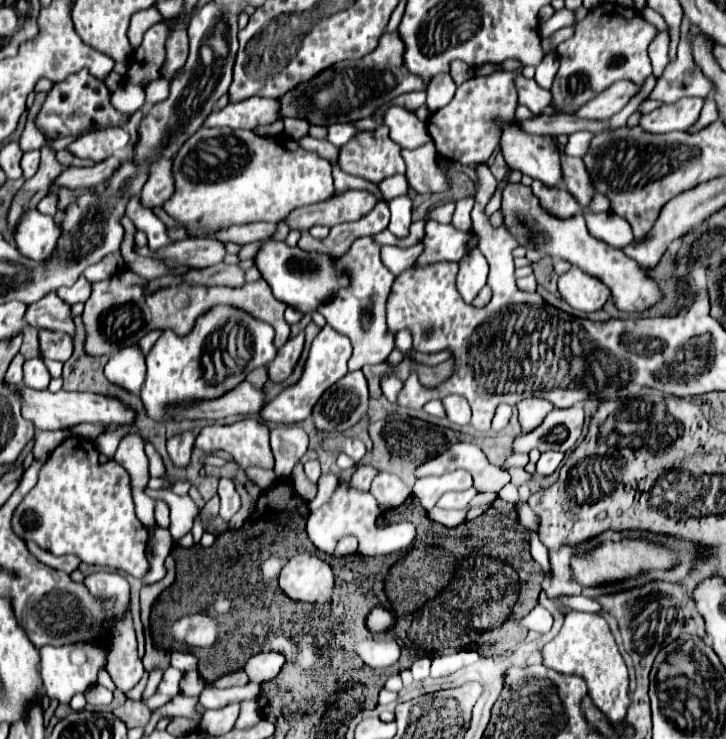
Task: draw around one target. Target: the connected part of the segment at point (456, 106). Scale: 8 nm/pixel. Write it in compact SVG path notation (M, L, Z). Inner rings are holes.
M523 69L491 73L485 77L479 75L459 85L453 101L447 103L443 109L435 111L433 117L427 121L429 135L435 141L439 155L457 161L461 165L487 163L489 155L499 145L503 129L501 123L515 123L515 109L517 109L515 77L519 77L521 73Z

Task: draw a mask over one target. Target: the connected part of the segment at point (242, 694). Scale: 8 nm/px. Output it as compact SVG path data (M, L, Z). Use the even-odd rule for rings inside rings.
M249 683L245 687L203 689L199 703L205 709L220 709L232 703L245 701L245 699L257 699L257 697L259 697L259 685Z

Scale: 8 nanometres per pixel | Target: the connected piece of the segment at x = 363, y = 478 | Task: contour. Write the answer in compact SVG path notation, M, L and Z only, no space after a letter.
M359 467L359 469L353 473L353 477L351 477L351 487L353 487L353 489L359 489L359 491L369 491L375 473L377 473L377 471L375 471L373 467Z

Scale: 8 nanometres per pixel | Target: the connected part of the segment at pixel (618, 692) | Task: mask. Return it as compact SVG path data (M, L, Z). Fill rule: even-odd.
M569 611L559 635L543 647L543 665L563 675L577 675L585 679L593 705L611 721L619 723L631 705L629 697L629 671L619 653L609 623L597 613Z

